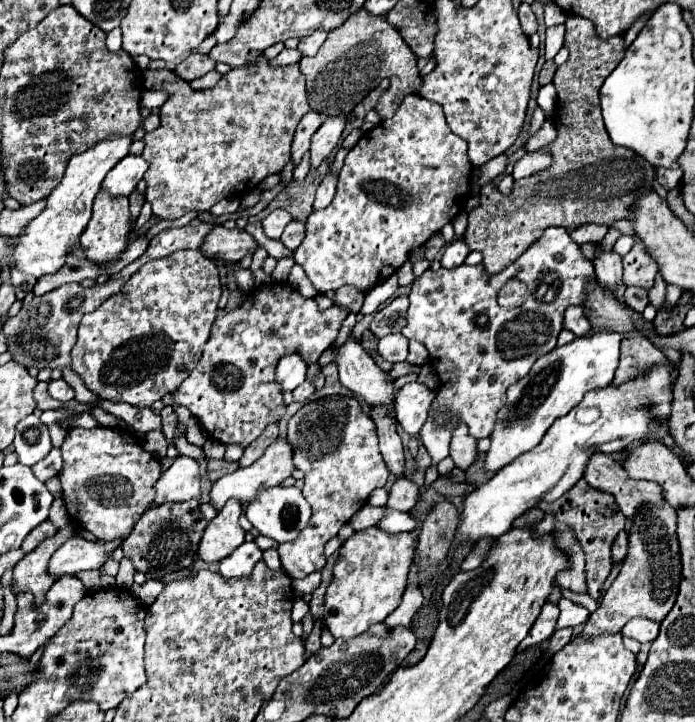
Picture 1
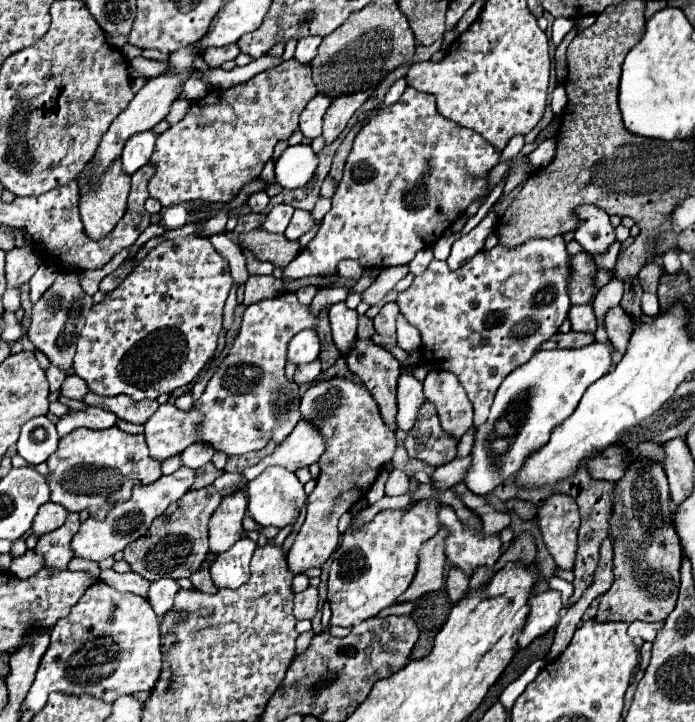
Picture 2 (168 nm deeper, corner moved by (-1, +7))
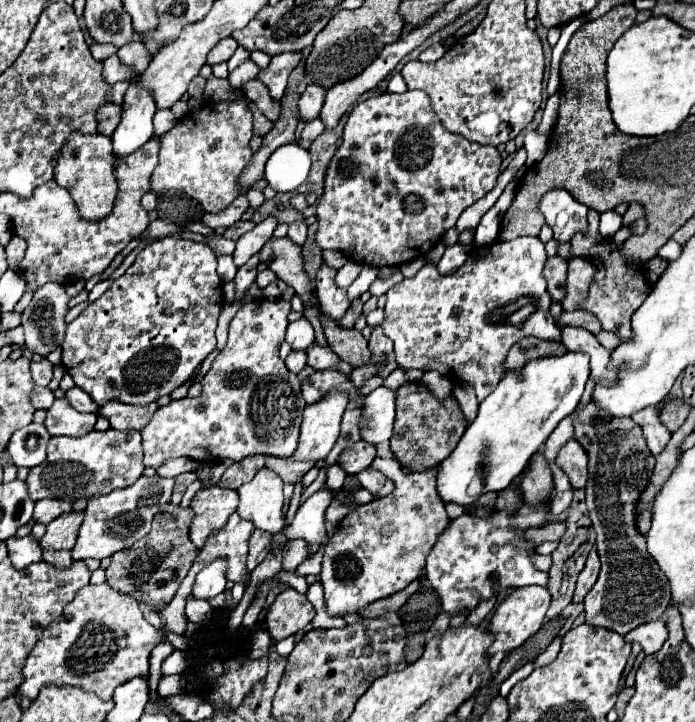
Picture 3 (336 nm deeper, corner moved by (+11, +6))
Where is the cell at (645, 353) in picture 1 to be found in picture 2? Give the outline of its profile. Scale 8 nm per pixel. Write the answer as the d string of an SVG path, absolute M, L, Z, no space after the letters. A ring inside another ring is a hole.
M612 307L612 309L606 313L604 325L606 325L606 331L608 331L608 339L610 339L612 345L624 355L636 323L632 321L630 315L626 315L626 311L624 311L622 307Z

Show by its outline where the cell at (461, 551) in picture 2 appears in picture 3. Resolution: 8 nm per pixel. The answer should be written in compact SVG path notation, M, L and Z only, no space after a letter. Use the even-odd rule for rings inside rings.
M550 502L538 506L522 504L514 514L506 510L492 510L484 518L464 512L460 518L452 520L448 530L428 554L425 566L425 576L440 596L442 610L450 616L468 616L482 600L490 600L494 594L508 588L522 588L530 584L546 586L548 574L540 572L532 562L536 544L528 542L524 532L528 528L542 528L548 522ZM494 576L498 576L498 582L492 582Z

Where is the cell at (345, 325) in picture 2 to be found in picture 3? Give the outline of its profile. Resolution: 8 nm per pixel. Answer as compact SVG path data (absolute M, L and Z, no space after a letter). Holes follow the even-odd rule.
M322 264L316 272L316 294L318 294L318 302L320 302L320 310L330 316L332 320L340 322L340 318L344 316L344 312L350 306L348 294L346 290L338 288L334 282L338 270L330 268L328 264Z

